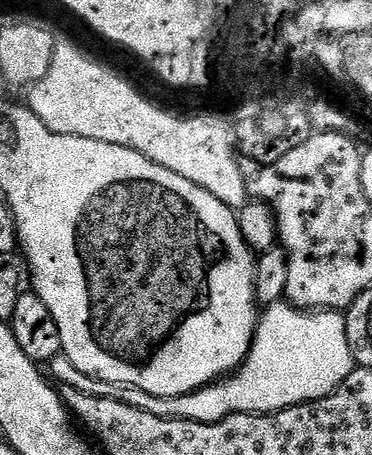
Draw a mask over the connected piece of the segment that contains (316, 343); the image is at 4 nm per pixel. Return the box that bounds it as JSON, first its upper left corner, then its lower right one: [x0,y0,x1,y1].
[50,302,353,424]

